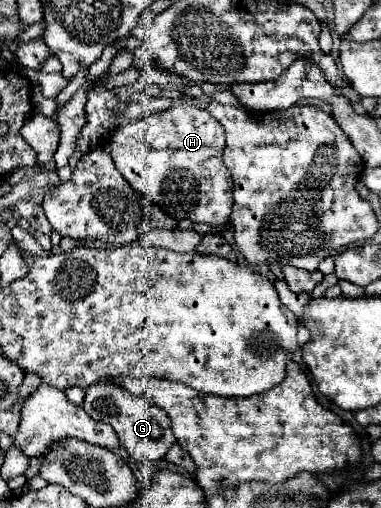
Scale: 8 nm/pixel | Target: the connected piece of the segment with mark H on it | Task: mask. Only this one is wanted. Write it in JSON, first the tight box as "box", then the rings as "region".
{"box":[110,103,233,228],"region":[[[181,103],[144,120],[120,126],[110,142],[112,160],[132,188],[156,202],[174,220],[188,218],[214,228],[228,224],[233,179],[224,162],[224,130],[206,110]]]}

